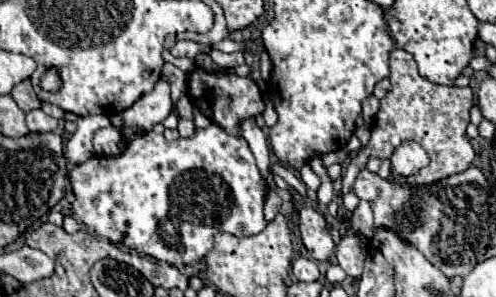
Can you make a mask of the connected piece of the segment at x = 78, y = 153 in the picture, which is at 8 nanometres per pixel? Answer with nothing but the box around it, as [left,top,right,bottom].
[65,116,111,164]

